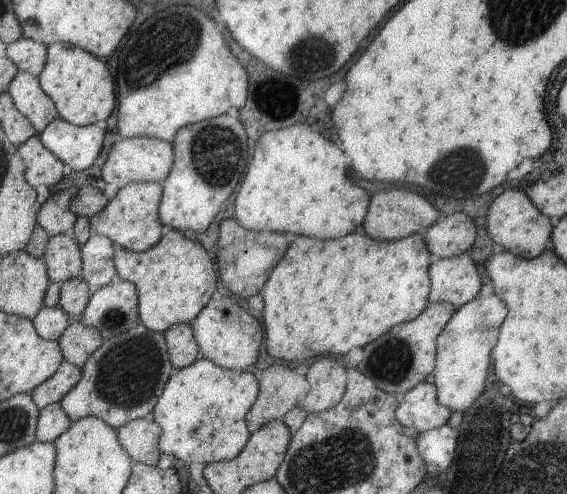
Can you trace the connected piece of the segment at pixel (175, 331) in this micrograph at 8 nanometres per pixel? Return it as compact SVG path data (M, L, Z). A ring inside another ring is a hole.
M189 323L173 324L164 332L163 337L169 361L176 369L191 365L200 358L199 350Z

